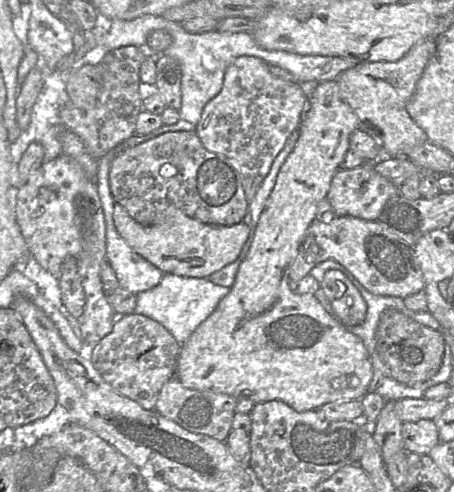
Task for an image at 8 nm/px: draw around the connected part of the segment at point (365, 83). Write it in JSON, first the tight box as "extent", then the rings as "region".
{"extent":[335,37,437,158],"region":[[[437,37],[417,42],[401,59],[393,62],[360,62],[335,79],[340,95],[360,119],[360,129],[371,135],[387,158],[407,157],[408,151],[428,141],[407,111],[407,103],[415,92],[430,58],[435,53]]]}

